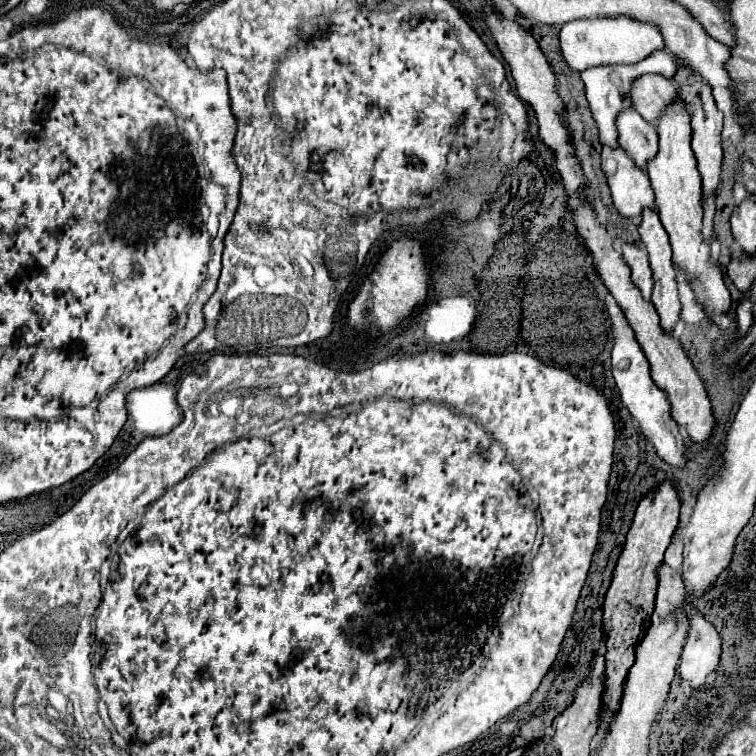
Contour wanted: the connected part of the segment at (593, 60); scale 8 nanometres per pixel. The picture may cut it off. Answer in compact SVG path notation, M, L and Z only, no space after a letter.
M617 15L617 17L593 17L571 21L561 27L559 33L561 53L567 65L575 71L583 71L585 67L595 65L619 65L619 63L637 63L651 55L651 51L663 47L663 37L659 27L653 23L645 23L633 17Z

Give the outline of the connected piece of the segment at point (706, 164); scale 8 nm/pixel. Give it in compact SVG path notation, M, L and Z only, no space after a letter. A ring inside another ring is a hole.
M681 67L681 71L677 71L675 81L679 83L679 95L681 99L685 99L685 103L689 103L689 111L691 111L691 127L693 127L693 153L697 157L699 163L699 173L703 177L703 203L715 195L719 181L721 181L721 161L723 161L723 149L721 149L721 127L723 127L723 113L717 111L715 101L711 97L711 89L707 85L703 85L697 79L691 79L689 71L685 67Z

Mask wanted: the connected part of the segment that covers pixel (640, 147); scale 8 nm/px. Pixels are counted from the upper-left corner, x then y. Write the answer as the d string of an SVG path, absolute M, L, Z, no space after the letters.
M623 109L615 119L619 133L619 145L633 157L633 161L645 169L645 163L657 153L657 131L637 111Z

